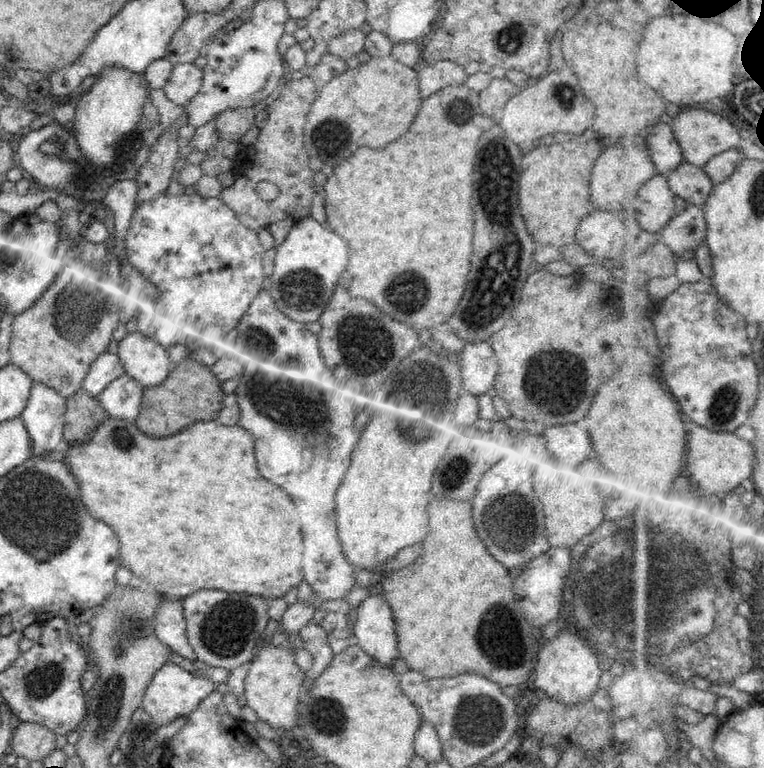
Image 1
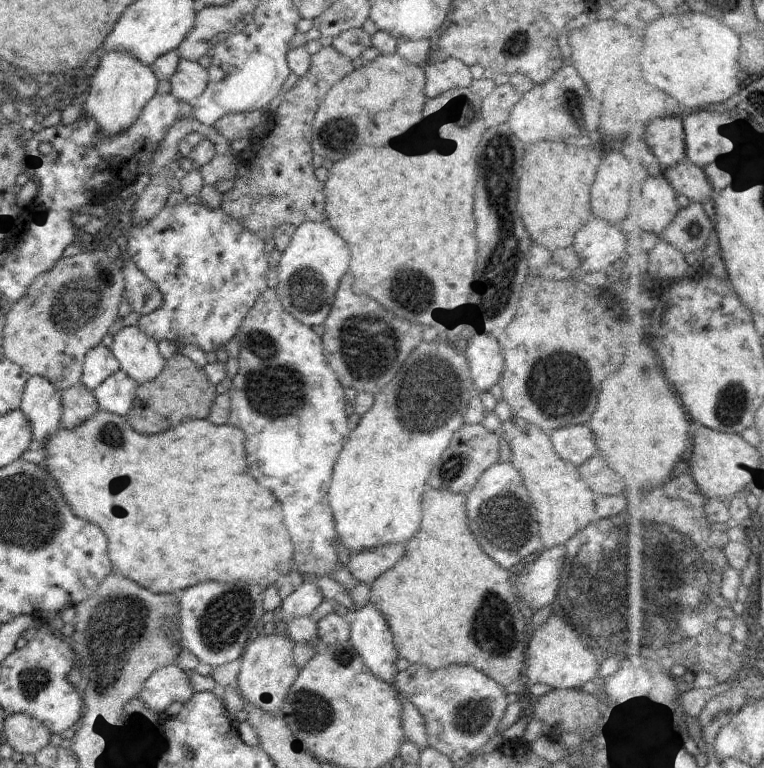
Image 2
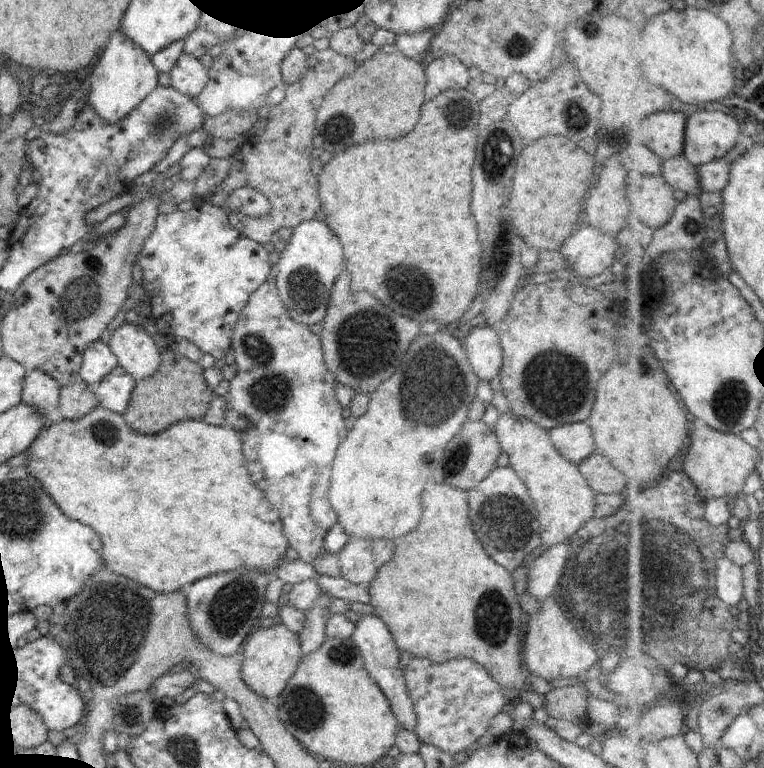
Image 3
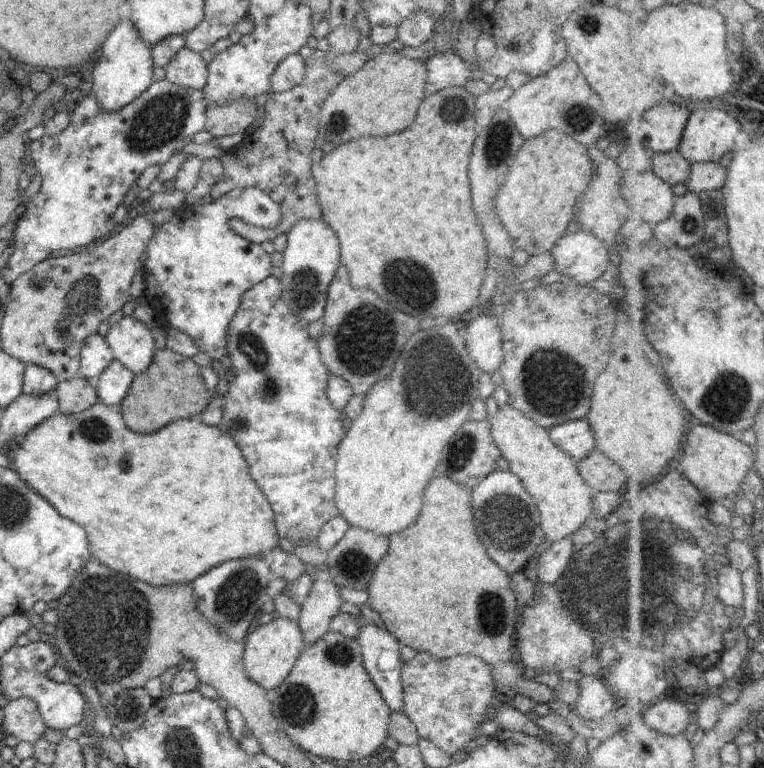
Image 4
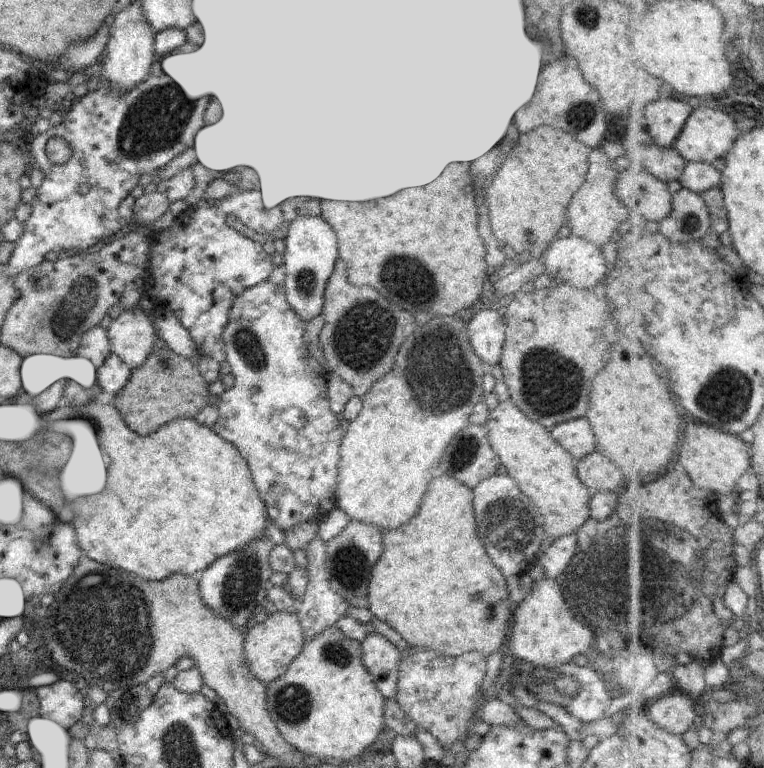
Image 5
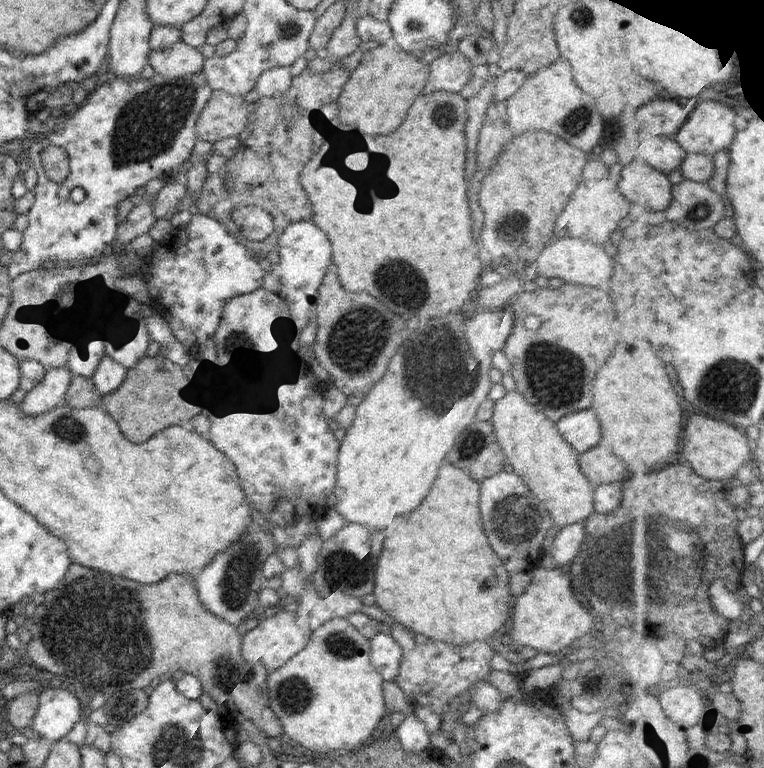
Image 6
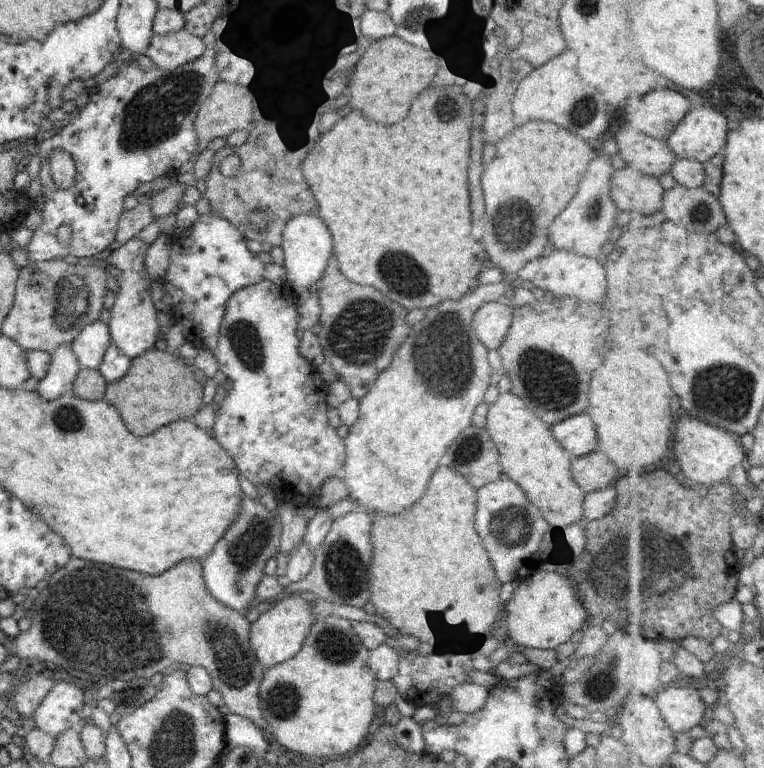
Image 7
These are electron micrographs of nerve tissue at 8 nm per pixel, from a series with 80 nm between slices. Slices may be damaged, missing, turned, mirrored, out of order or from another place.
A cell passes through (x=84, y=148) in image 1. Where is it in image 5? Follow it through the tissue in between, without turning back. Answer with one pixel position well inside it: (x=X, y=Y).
(x=129, y=54)

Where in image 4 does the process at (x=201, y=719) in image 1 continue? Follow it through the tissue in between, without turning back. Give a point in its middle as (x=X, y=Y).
(x=185, y=745)

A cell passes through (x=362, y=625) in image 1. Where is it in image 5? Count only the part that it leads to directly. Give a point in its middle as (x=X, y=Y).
(x=380, y=656)

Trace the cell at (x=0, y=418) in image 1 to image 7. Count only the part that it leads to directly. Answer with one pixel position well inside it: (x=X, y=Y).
(x=8, y=368)

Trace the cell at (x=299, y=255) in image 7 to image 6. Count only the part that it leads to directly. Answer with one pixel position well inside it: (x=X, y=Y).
(x=304, y=251)

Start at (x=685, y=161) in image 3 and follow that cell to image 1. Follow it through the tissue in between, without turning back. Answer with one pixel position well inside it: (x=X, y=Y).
(x=692, y=182)

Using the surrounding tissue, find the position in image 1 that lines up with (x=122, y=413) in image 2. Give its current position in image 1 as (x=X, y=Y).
(x=127, y=415)

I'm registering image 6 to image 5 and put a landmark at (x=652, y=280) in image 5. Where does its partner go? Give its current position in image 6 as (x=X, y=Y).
(x=657, y=273)

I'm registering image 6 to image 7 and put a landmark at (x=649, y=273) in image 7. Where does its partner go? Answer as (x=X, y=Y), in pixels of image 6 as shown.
(x=654, y=266)

